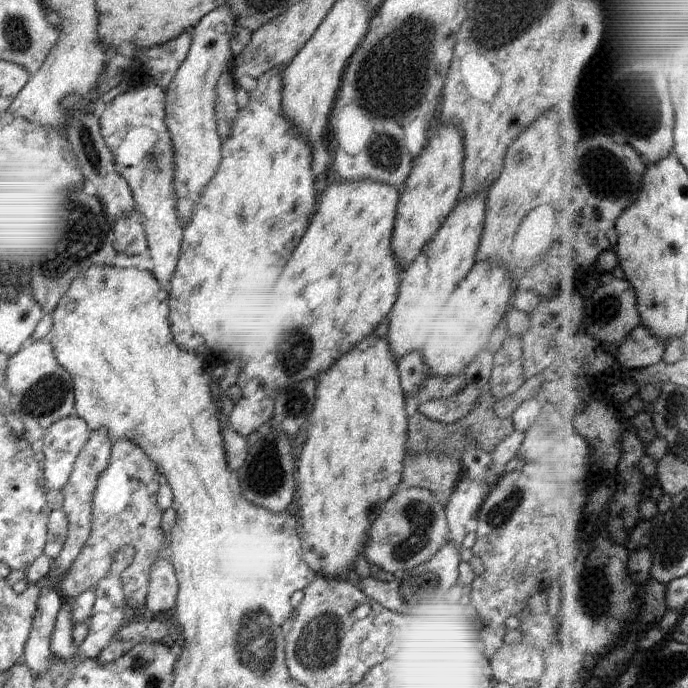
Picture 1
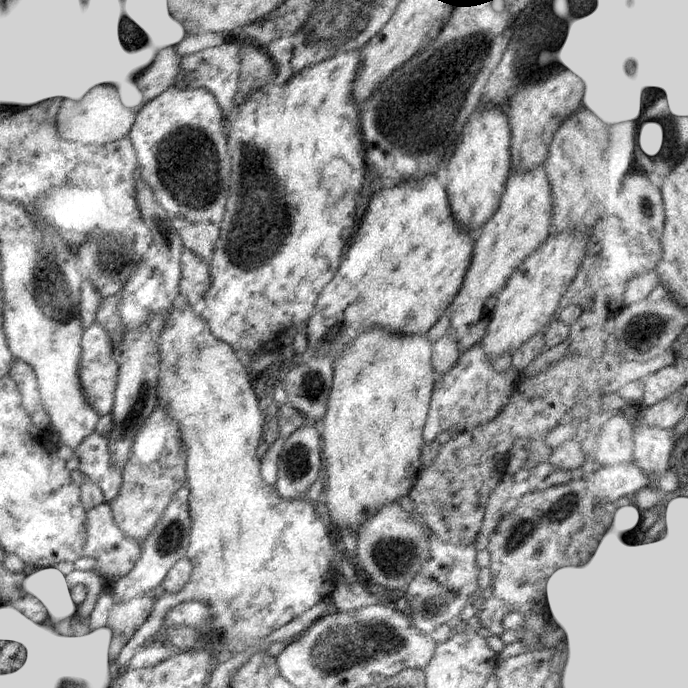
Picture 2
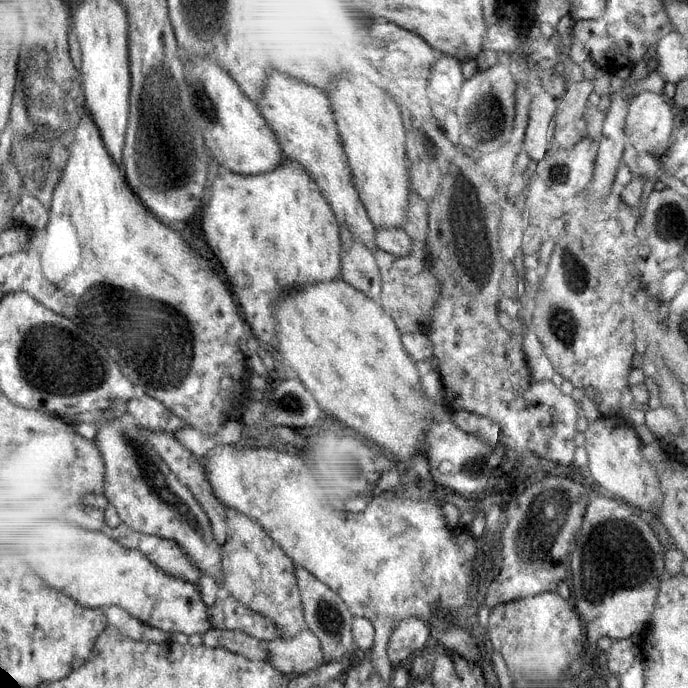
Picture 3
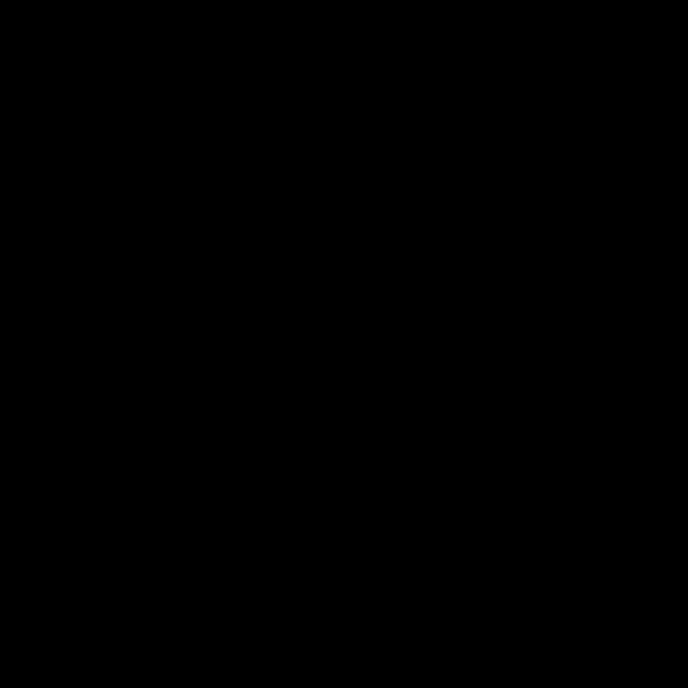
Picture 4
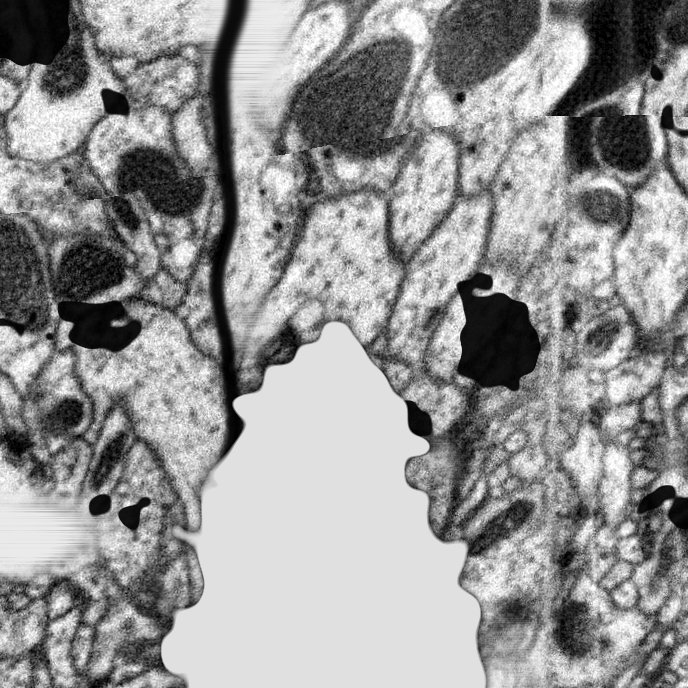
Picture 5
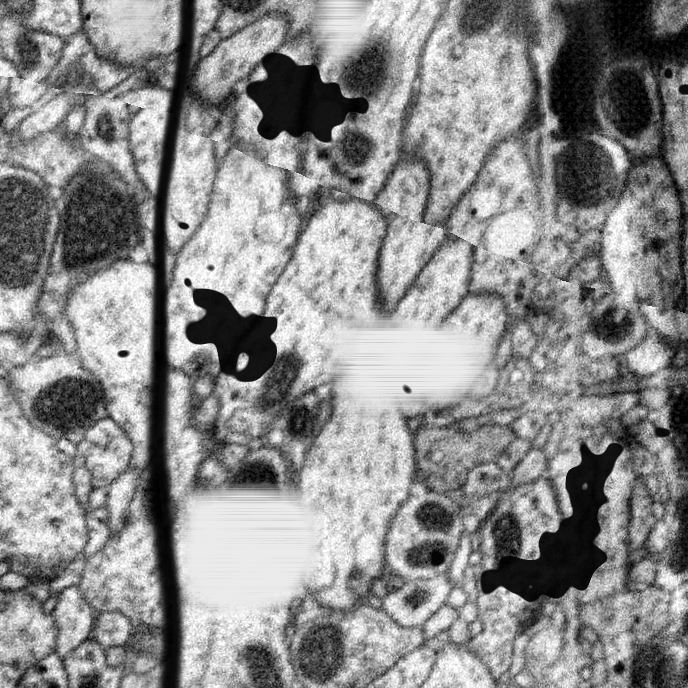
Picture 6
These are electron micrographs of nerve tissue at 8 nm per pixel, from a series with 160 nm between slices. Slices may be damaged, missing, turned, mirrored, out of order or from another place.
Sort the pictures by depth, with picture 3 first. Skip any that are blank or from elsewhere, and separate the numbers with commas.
3, 2, 5, 1, 6

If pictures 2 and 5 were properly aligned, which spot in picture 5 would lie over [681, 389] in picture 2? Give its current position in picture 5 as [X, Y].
[643, 381]

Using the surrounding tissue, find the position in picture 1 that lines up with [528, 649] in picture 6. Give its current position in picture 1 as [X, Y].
[523, 646]

